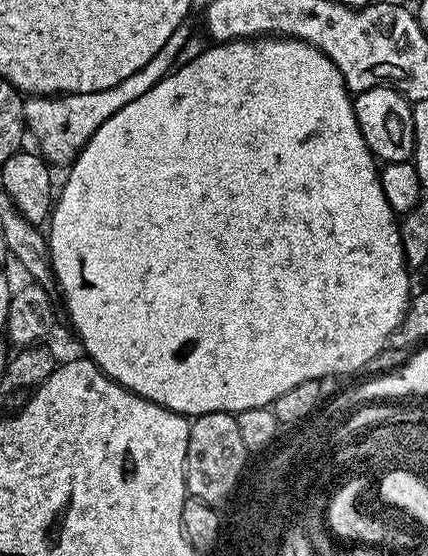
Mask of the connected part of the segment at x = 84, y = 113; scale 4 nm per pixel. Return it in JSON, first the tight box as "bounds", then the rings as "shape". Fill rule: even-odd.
{"bounds":[22,24,189,168],"shape":[[[183,24],[180,28],[176,28],[176,32],[172,32],[168,44],[164,44],[164,48],[160,48],[160,52],[156,52],[156,56],[152,56],[152,60],[148,64],[144,64],[144,68],[132,72],[132,76],[128,76],[128,80],[120,80],[120,84],[116,84],[112,88],[104,88],[100,92],[91,94],[27,97],[22,104],[22,116],[29,133],[31,130],[38,137],[39,147],[37,146],[37,149],[47,163],[53,164],[55,167],[57,167],[56,165],[63,166],[63,168],[69,167],[84,148],[84,144],[94,135],[96,128],[100,128],[100,124],[104,124],[104,120],[108,120],[108,116],[116,116],[116,112],[120,112],[120,108],[124,108],[124,104],[132,104],[132,100],[144,96],[144,92],[151,90],[175,69],[176,63],[179,61],[178,53],[185,48],[189,38],[189,25]]]}

